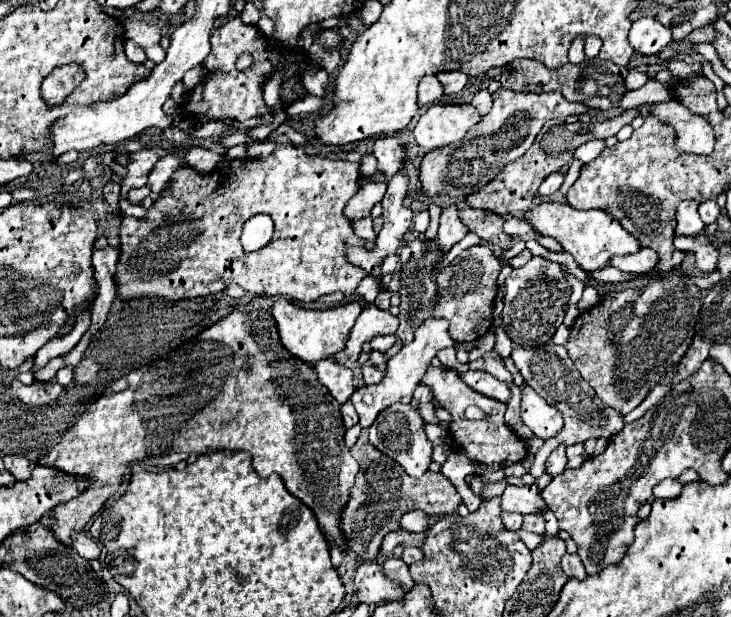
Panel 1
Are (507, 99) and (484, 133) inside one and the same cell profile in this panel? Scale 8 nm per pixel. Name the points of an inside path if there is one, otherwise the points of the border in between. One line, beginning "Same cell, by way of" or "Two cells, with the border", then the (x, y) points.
Same cell, by way of (505, 113)

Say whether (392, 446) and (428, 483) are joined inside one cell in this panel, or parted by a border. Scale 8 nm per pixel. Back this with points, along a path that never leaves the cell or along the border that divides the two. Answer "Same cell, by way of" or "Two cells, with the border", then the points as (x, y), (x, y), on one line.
Two cells, with the border (369, 429), (369, 442), (374, 447), (377, 447), (379, 452), (384, 452), (389, 458), (400, 464), (409, 476), (420, 478), (425, 472), (429, 471)

